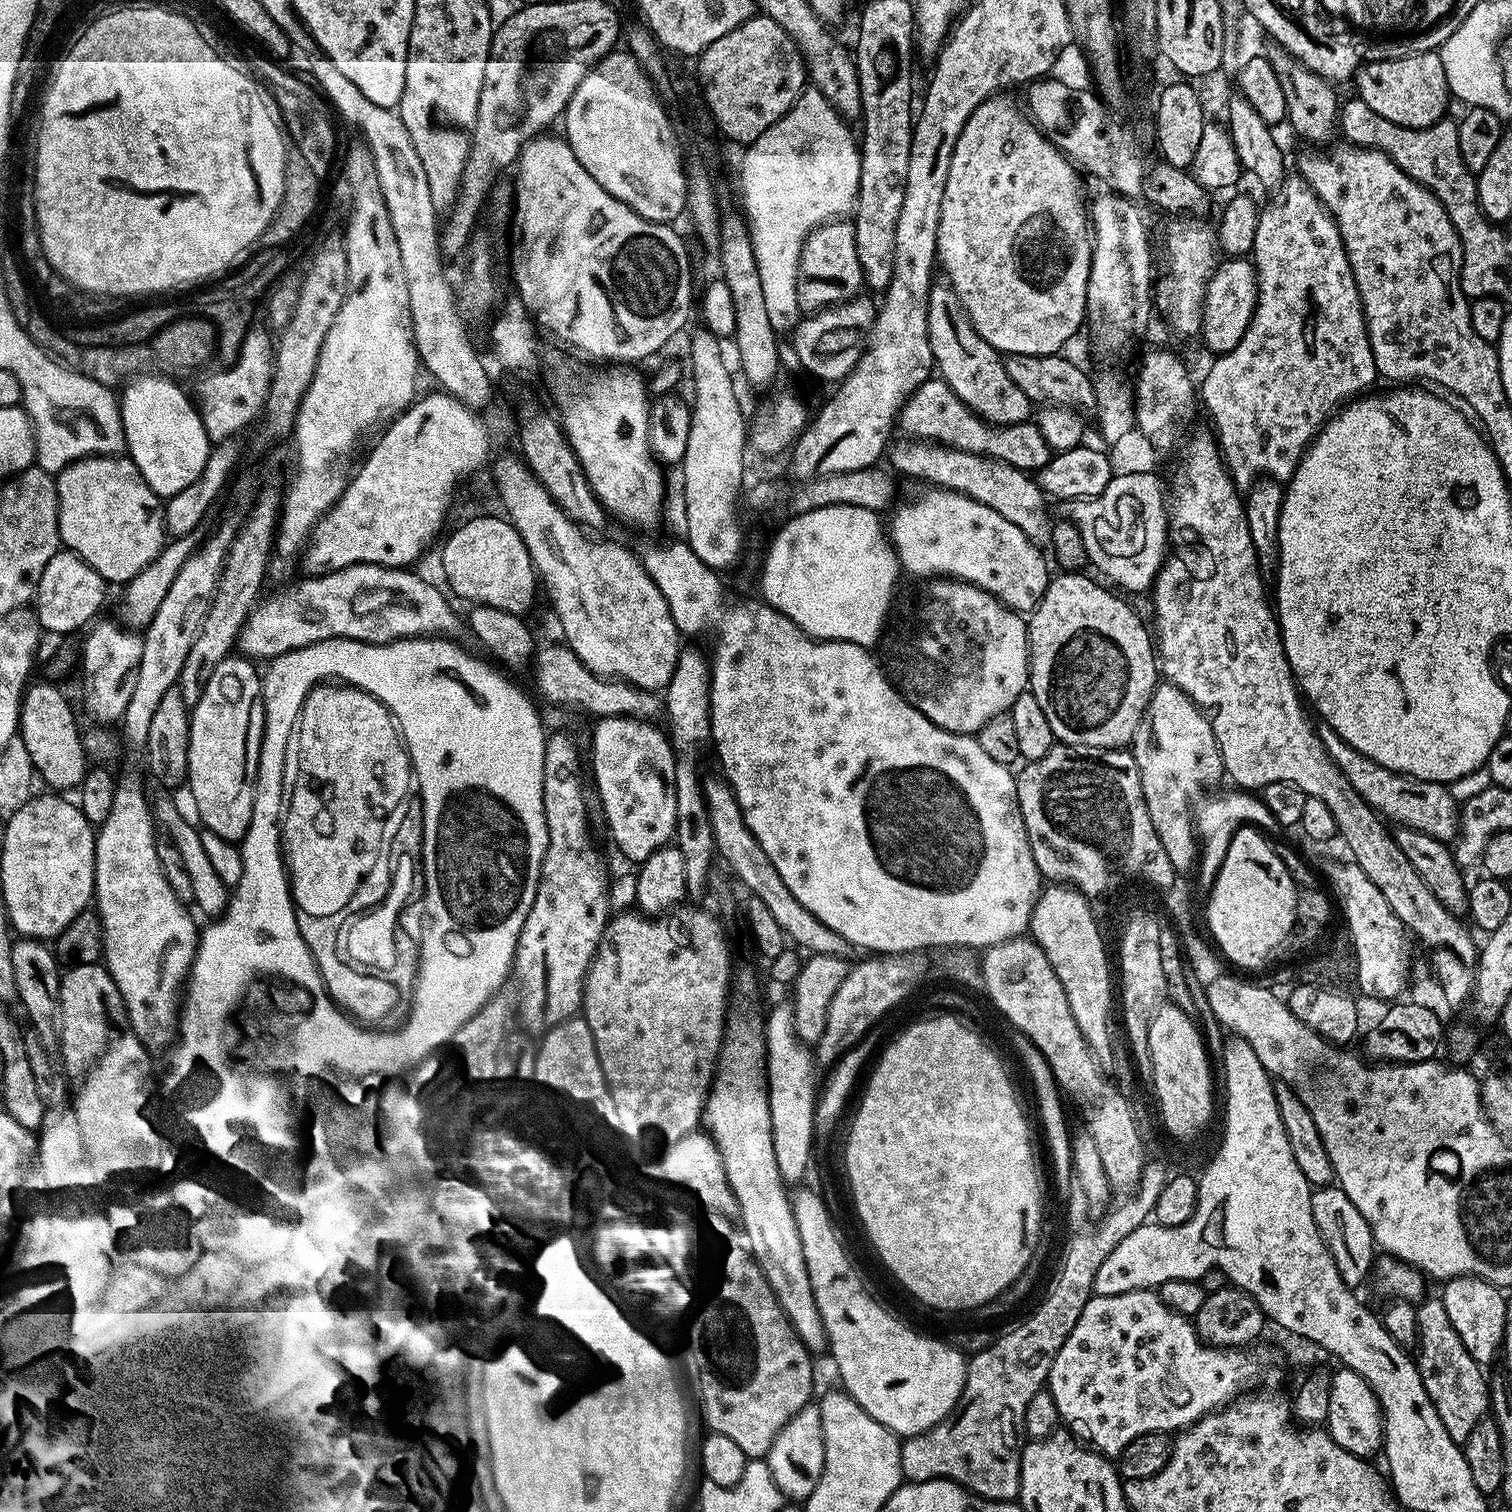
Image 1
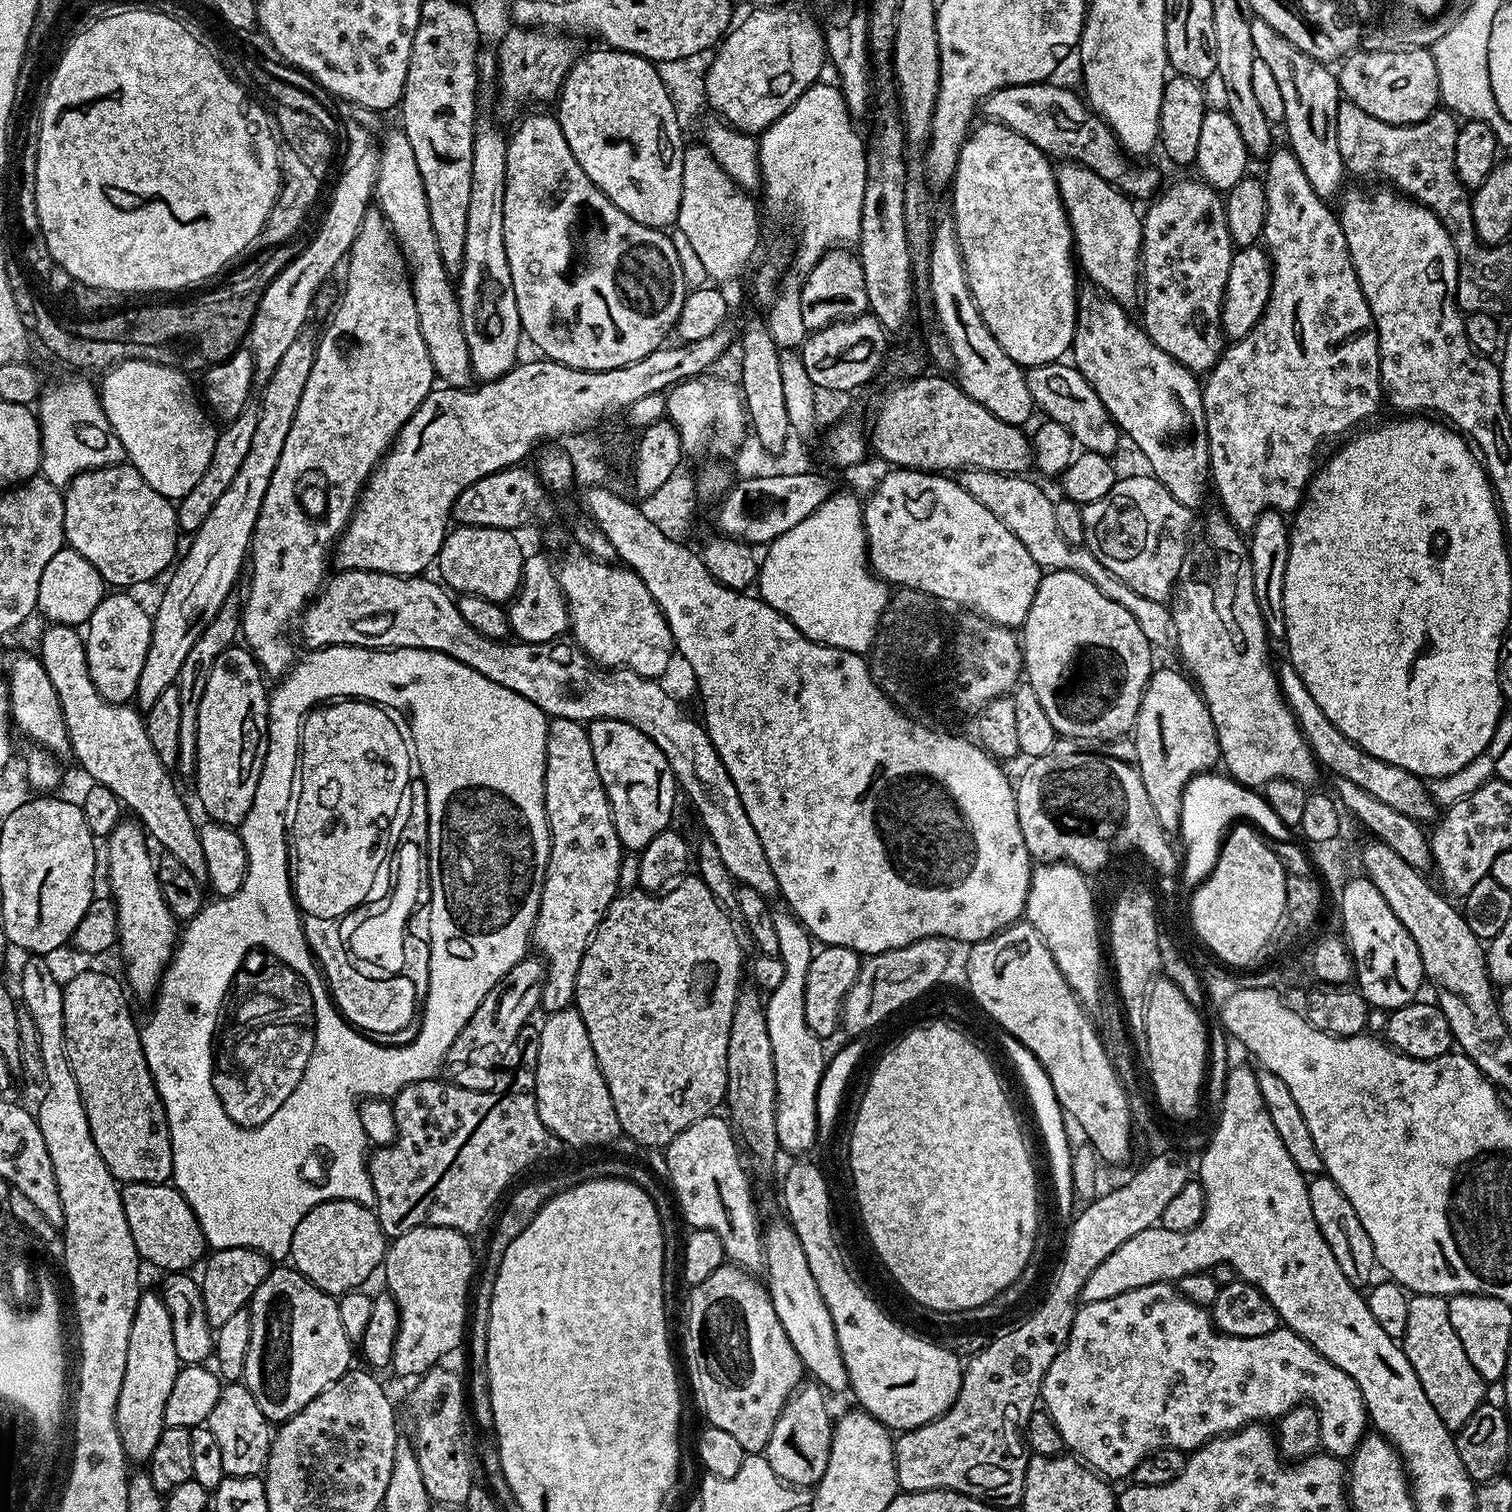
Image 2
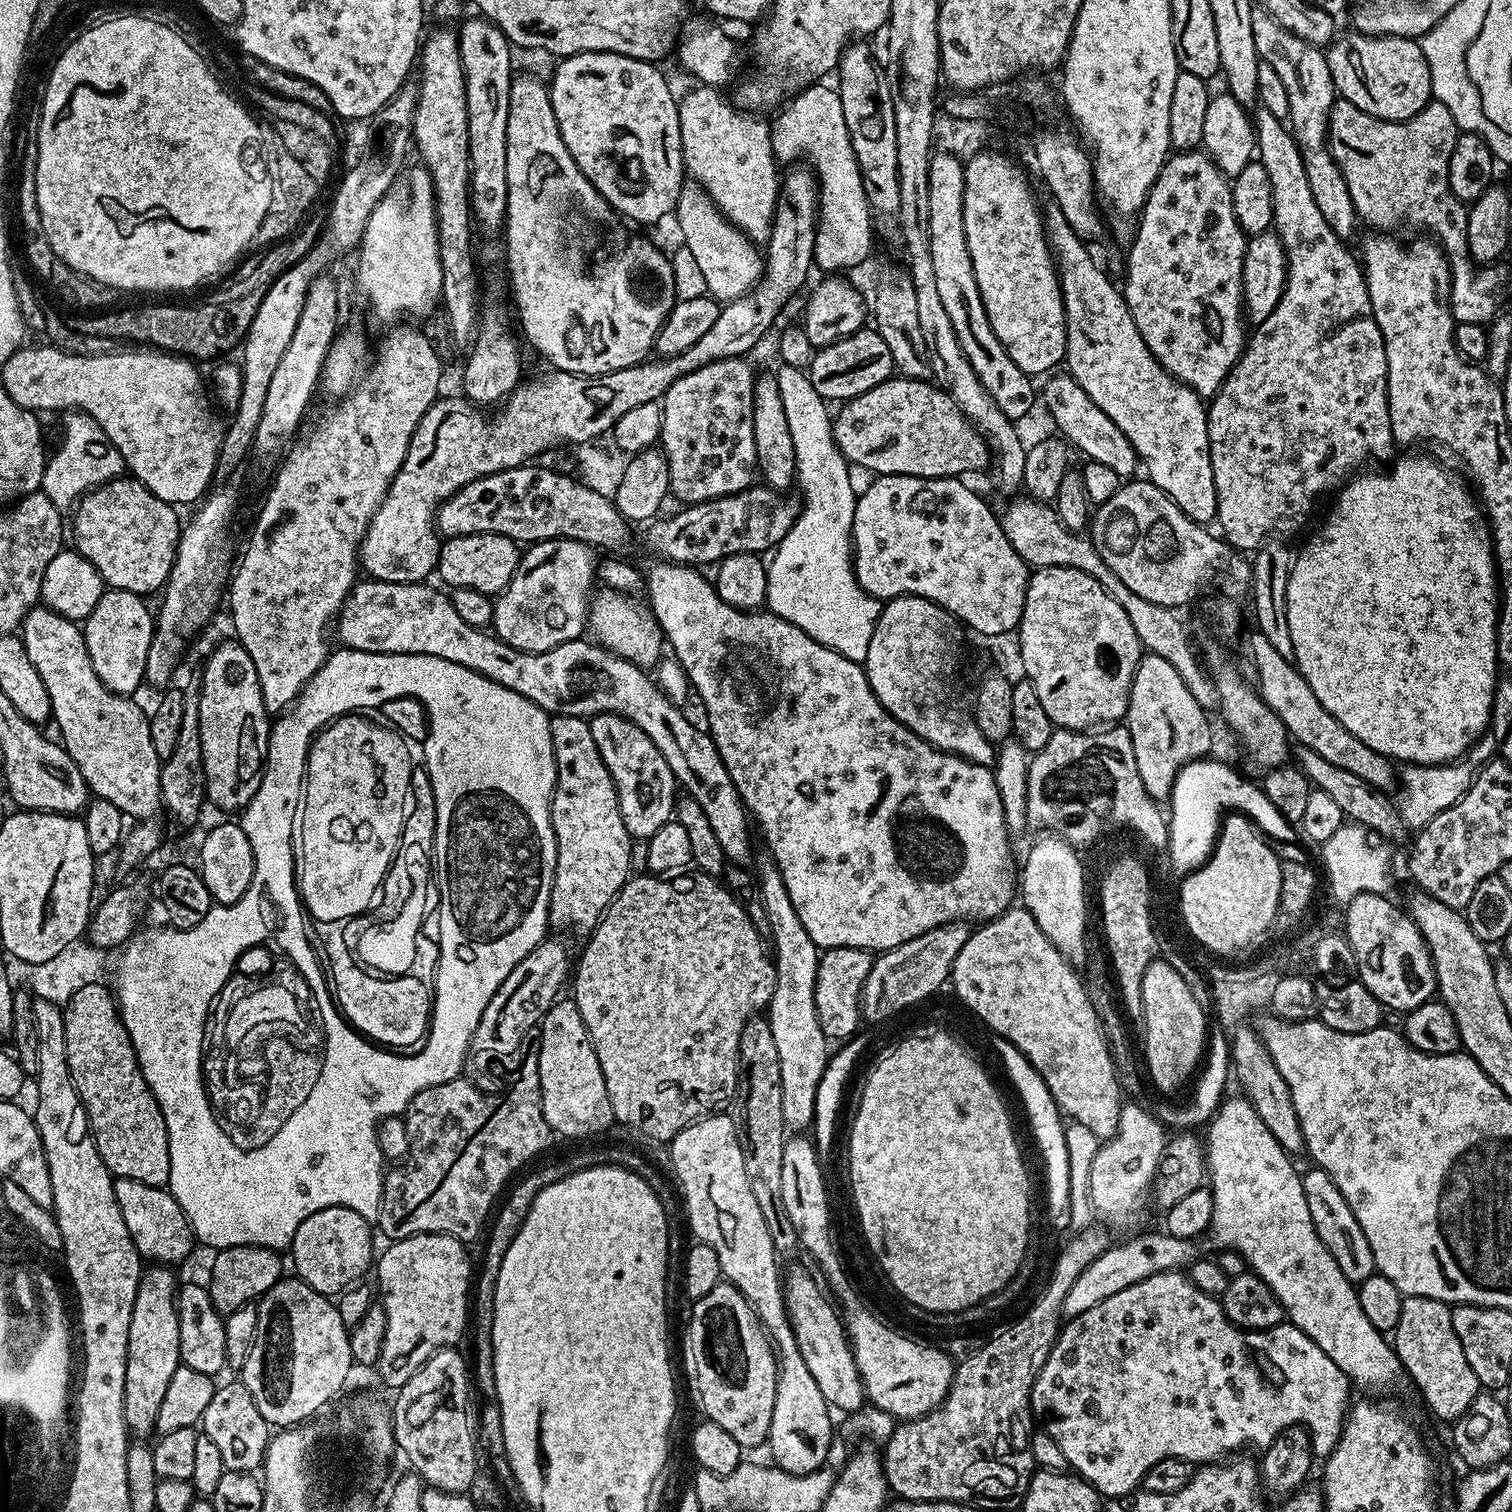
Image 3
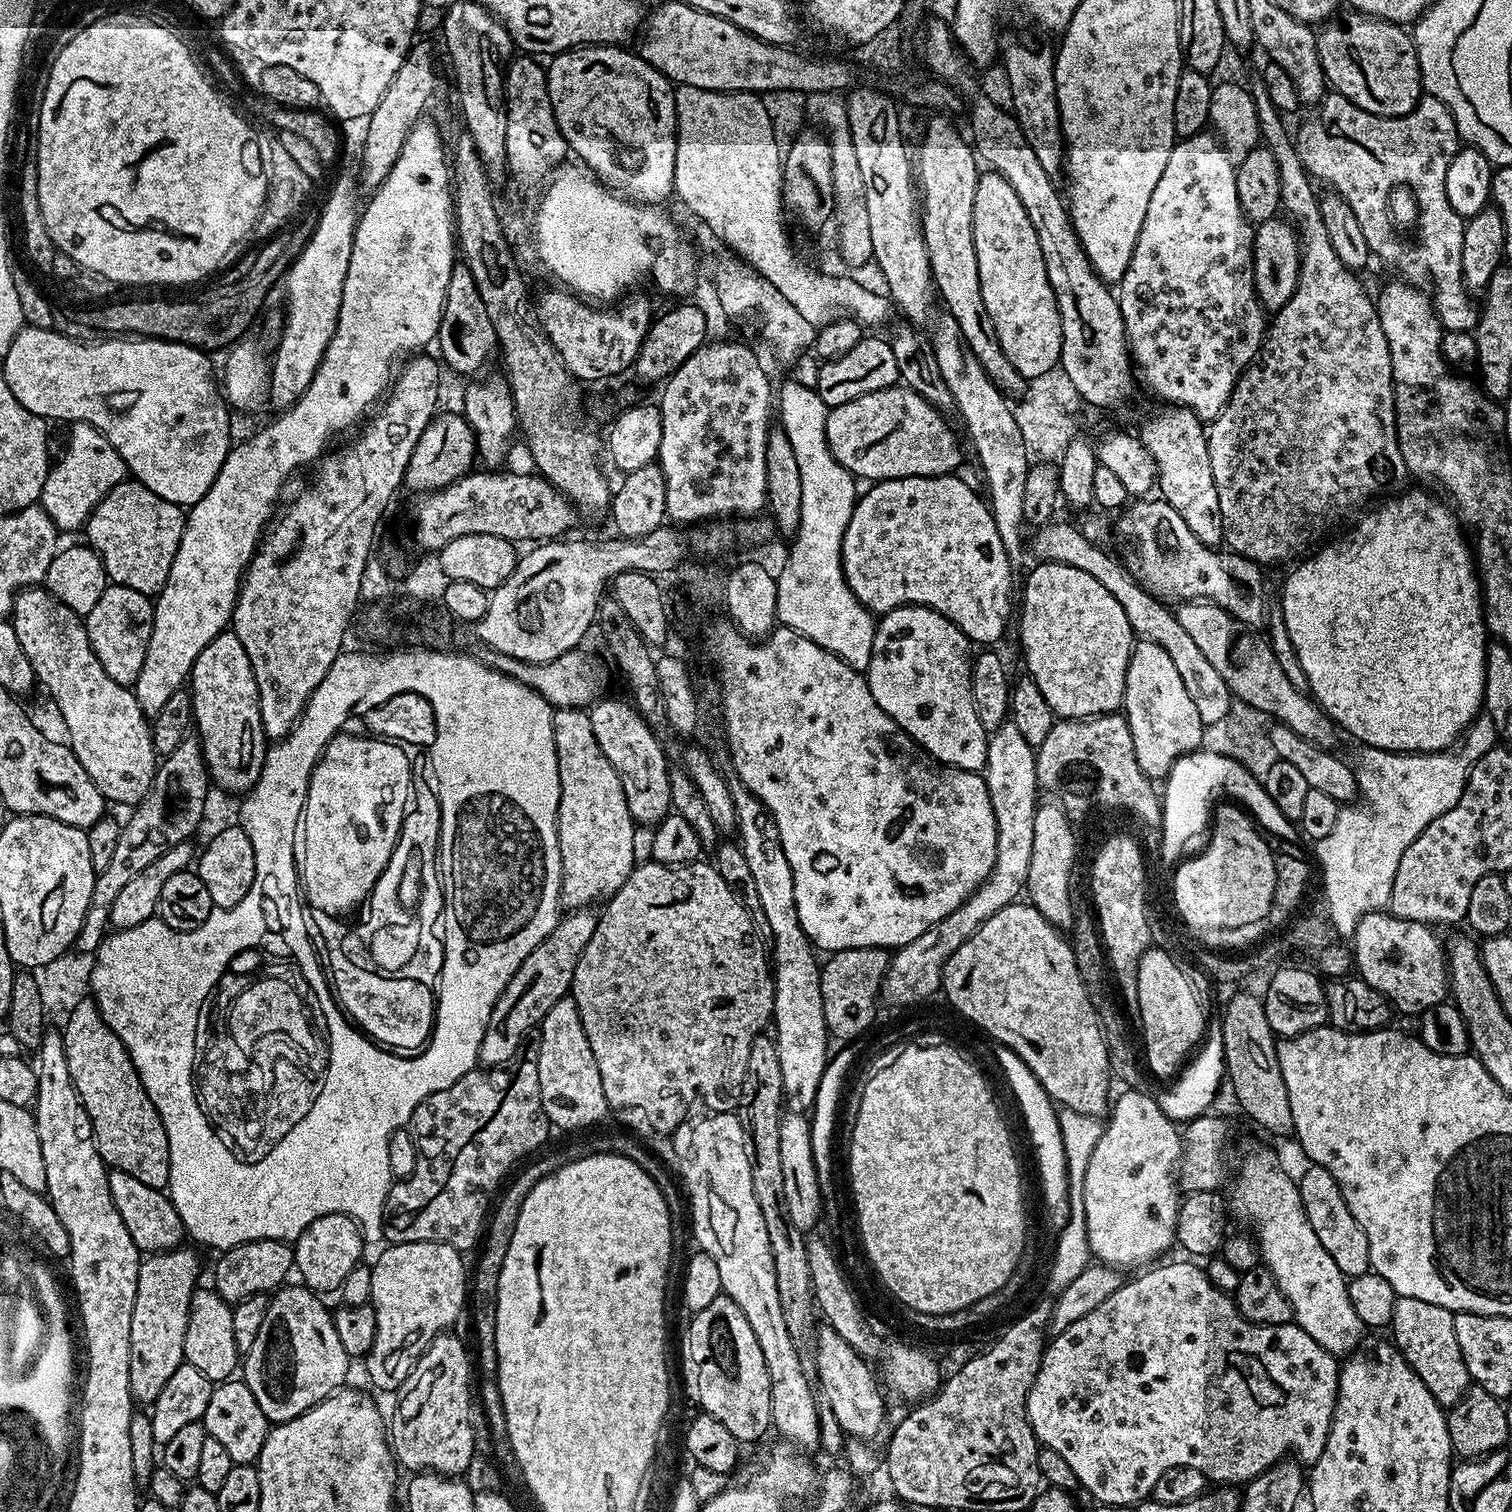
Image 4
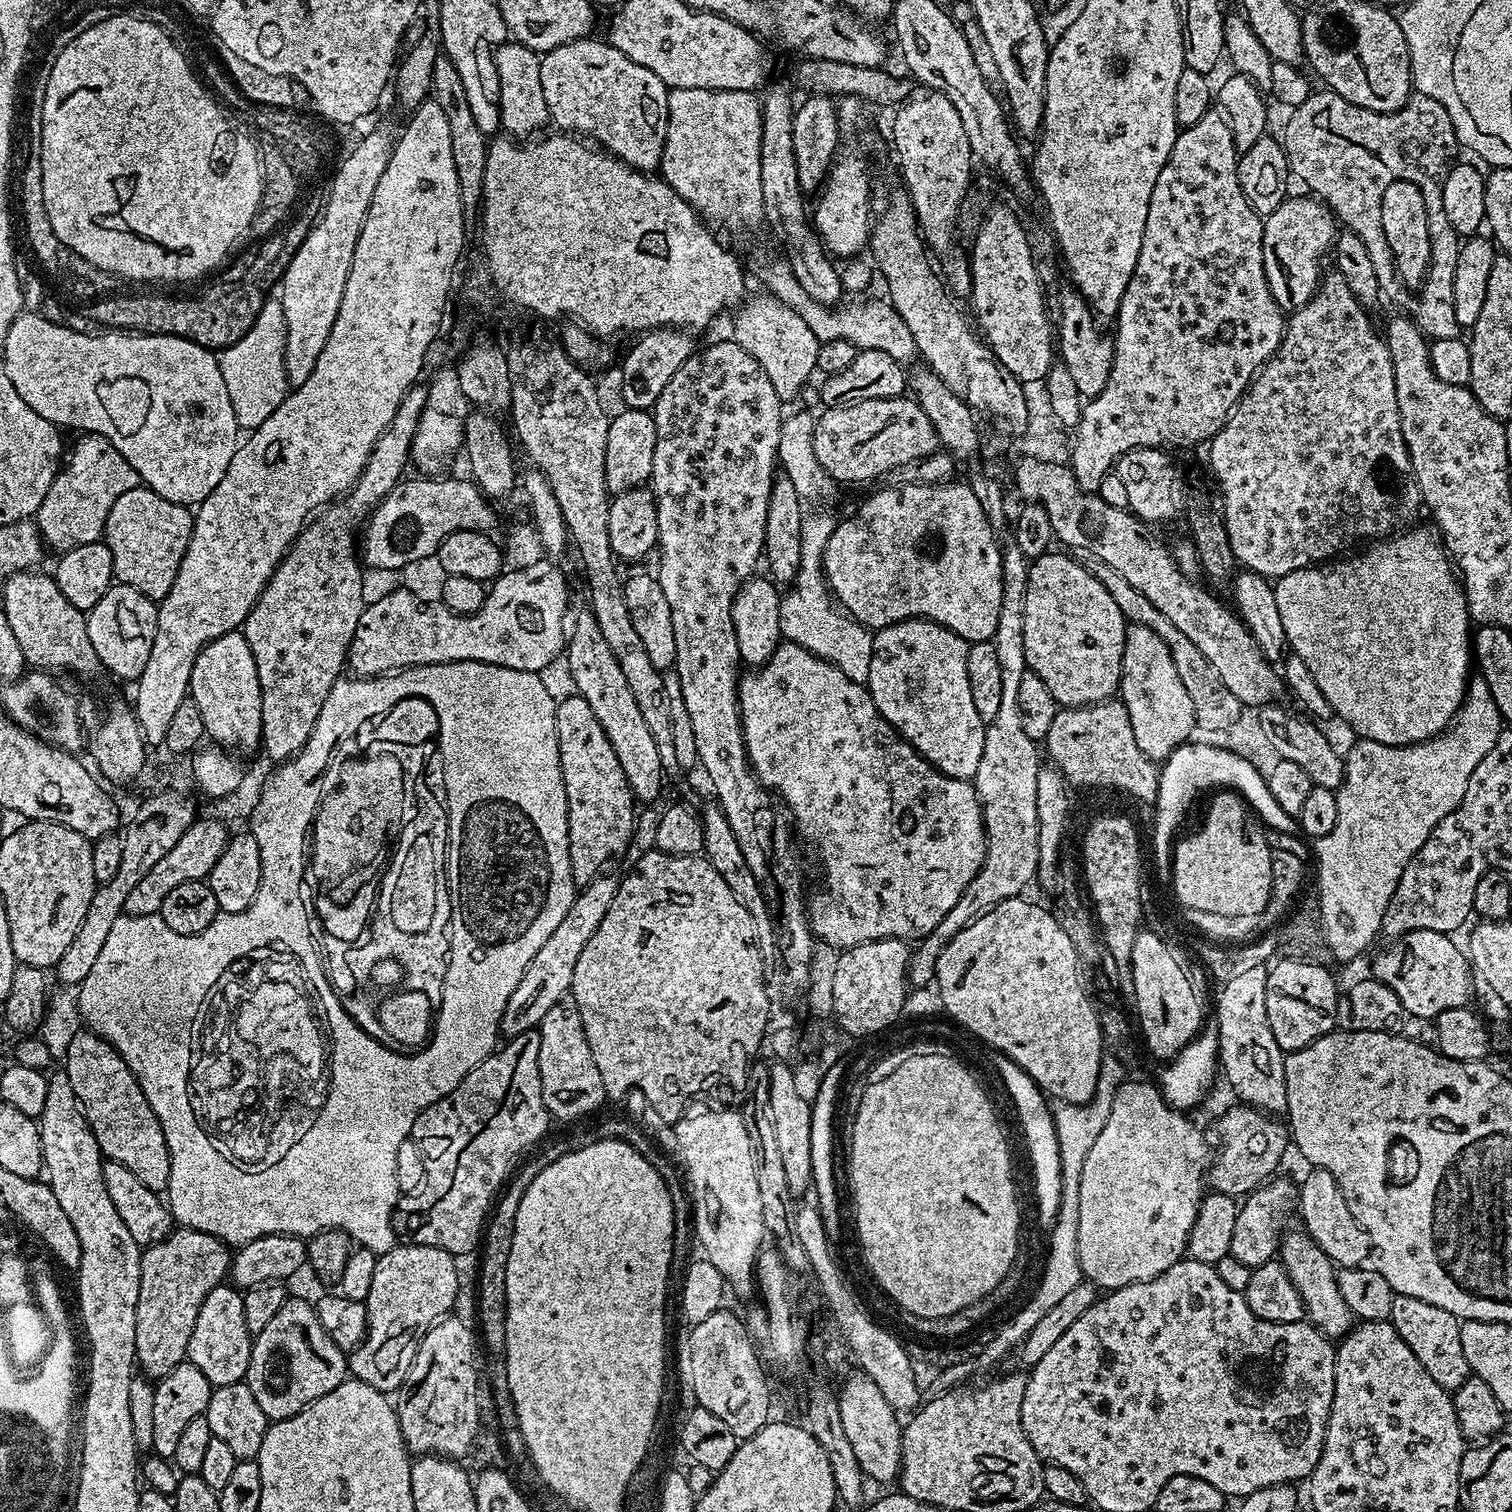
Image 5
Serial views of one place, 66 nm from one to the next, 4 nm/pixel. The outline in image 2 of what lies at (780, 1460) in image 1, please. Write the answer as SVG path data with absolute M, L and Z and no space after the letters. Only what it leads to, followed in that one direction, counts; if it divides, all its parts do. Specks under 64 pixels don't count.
M811 1386L803 1392L797 1390L789 1396L784 1403L780 1416L772 1424L772 1431L768 1433L766 1441L766 1457L774 1474L787 1485L816 1486L823 1480L828 1471L828 1460L832 1457L832 1434L834 1431L834 1416L828 1413L828 1400L825 1393L819 1387Z

